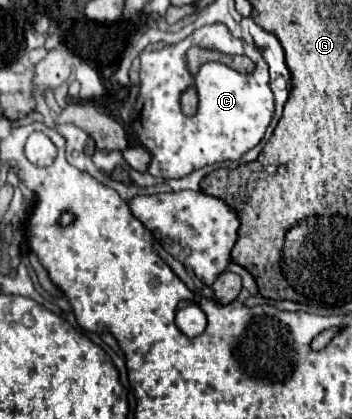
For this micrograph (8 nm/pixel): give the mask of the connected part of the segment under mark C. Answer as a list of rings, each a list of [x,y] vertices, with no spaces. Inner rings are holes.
[[[223,24],[203,26],[187,40],[165,46],[155,52],[141,52],[141,90],[139,90],[139,116],[132,129],[140,144],[151,152],[149,174],[169,180],[183,178],[203,166],[239,160],[247,150],[257,146],[273,118],[273,94],[269,88],[269,72],[263,56],[255,46],[233,38]],[[185,44],[195,44],[205,50],[217,50],[231,56],[247,56],[255,62],[253,72],[243,74],[221,62],[205,62],[195,76],[199,92],[199,110],[195,116],[185,116],[179,108],[179,94],[183,82],[175,82],[175,64],[183,64]]]

